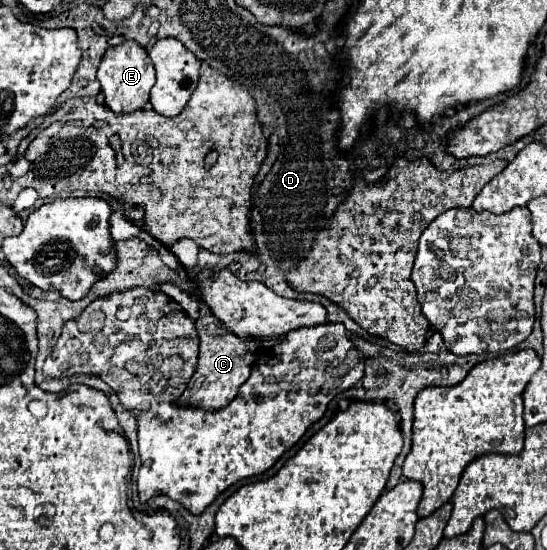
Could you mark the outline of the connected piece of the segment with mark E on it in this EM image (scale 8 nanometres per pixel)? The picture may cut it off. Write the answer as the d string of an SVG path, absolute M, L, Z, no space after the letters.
M125 42L105 52L97 78L101 82L101 92L105 94L105 104L117 114L127 114L141 110L149 102L149 92L155 84L155 68L151 66L145 48L141 48L137 42Z

